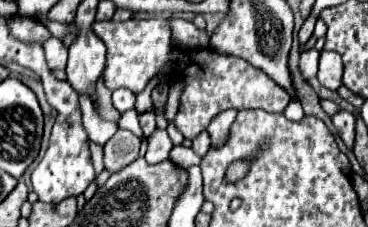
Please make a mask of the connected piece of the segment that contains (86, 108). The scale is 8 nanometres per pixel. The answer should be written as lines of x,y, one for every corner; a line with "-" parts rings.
85,94
79,96
84,128
92,142
96,142
98,146
104,146
108,142
108,138
118,130
118,126
116,126
116,122
110,122
104,120
104,118
100,118
94,112
94,106
88,100
90,98

